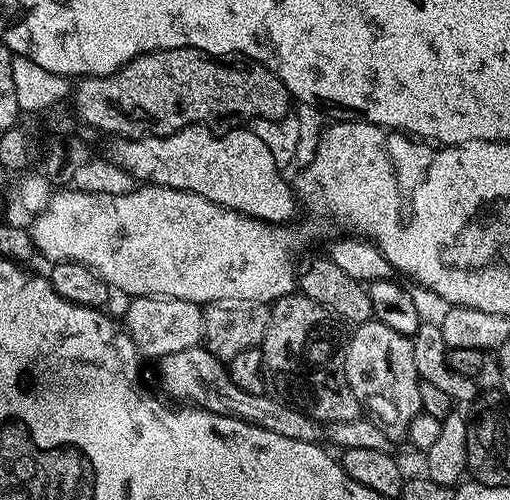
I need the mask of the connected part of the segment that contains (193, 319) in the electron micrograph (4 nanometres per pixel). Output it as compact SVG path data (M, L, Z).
M140 295L132 298L127 307L126 334L135 343L140 356L148 355L152 361L166 355L179 353L181 349L198 347L203 342L203 309L200 304L184 299L170 299L167 295Z

